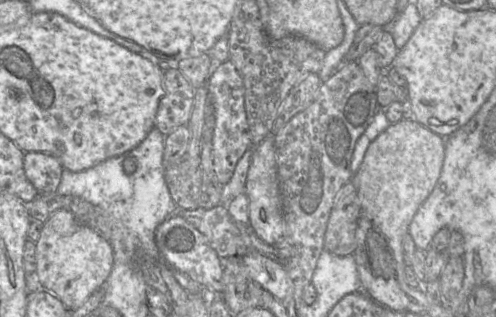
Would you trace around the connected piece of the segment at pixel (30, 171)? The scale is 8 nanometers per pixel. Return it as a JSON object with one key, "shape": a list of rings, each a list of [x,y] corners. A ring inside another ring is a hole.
{"shape":[[[24,152],[23,169],[38,195],[56,194],[63,171],[56,157],[43,152]]]}

